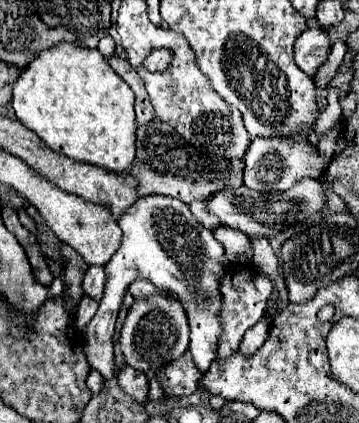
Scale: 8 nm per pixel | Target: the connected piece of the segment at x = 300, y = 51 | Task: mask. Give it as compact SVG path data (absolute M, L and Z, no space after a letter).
M307 28L295 42L295 62L309 78L315 78L317 70L327 62L329 50L327 32Z

